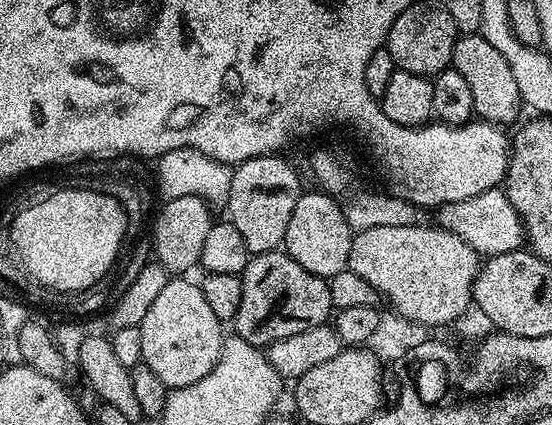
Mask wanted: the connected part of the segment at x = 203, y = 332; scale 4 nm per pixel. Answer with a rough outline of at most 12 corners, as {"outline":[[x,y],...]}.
{"outline":[[167,279],[138,325],[168,390],[220,358],[223,321],[201,287]]}

